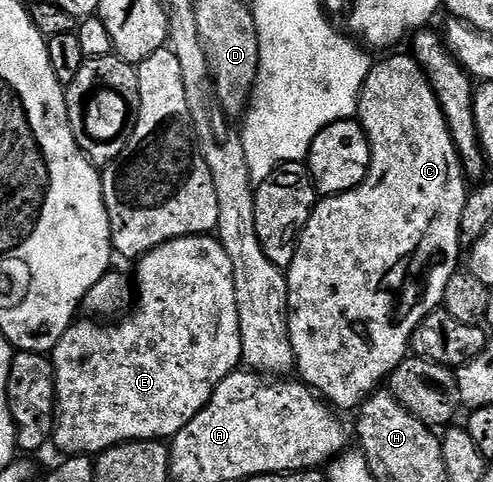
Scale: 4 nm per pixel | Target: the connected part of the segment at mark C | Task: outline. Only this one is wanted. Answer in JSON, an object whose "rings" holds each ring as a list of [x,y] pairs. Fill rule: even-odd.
{"rings":[[[405,54],[405,56],[392,56],[389,60],[384,60],[373,67],[372,72],[368,76],[368,80],[365,82],[363,97],[363,112],[362,120],[365,125],[370,126],[372,124],[370,139],[372,142],[372,169],[368,171],[368,177],[358,185],[354,190],[349,192],[343,192],[340,196],[329,196],[327,198],[321,199],[317,203],[316,208],[312,212],[312,217],[310,222],[306,225],[303,232],[300,233],[300,238],[296,246],[296,257],[294,262],[286,270],[286,275],[288,277],[288,333],[290,334],[290,342],[294,346],[294,354],[296,355],[296,366],[295,371],[298,373],[299,379],[303,383],[307,384],[309,388],[315,390],[333,409],[341,410],[340,408],[352,408],[352,410],[359,409],[360,405],[368,399],[369,396],[373,395],[381,387],[380,384],[389,379],[392,373],[395,372],[397,366],[401,364],[410,356],[410,345],[413,343],[418,326],[421,324],[426,317],[430,315],[431,312],[437,311],[444,303],[444,295],[446,294],[446,286],[450,286],[450,278],[454,278],[458,269],[462,264],[462,256],[460,260],[460,243],[462,243],[462,237],[460,235],[460,227],[462,226],[462,214],[466,210],[466,202],[470,195],[470,184],[464,175],[464,166],[461,161],[458,150],[454,146],[454,138],[450,132],[450,126],[446,118],[444,117],[444,111],[434,90],[432,89],[432,83],[428,81],[428,76],[425,74],[421,68],[420,63],[416,61],[411,55]]]}

